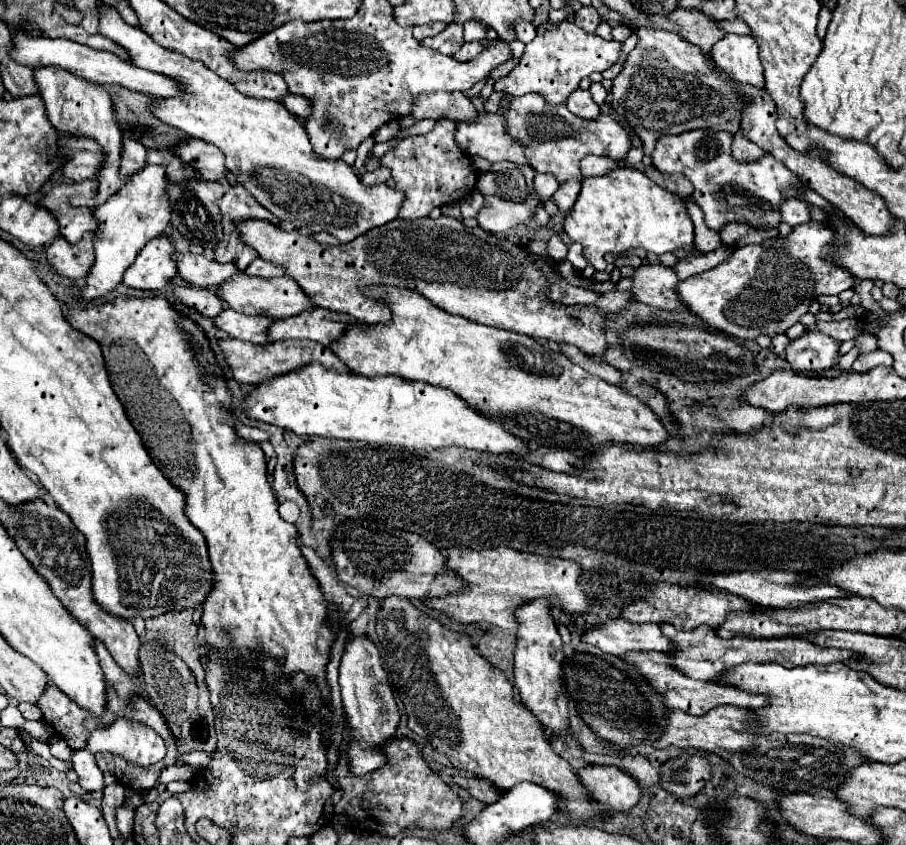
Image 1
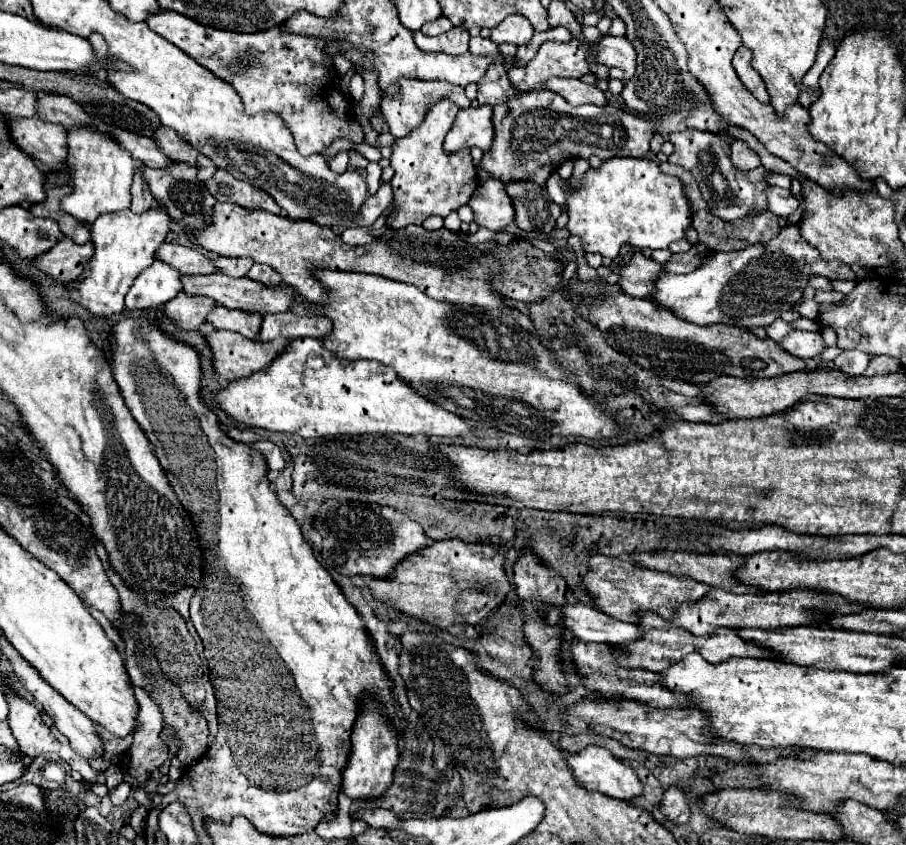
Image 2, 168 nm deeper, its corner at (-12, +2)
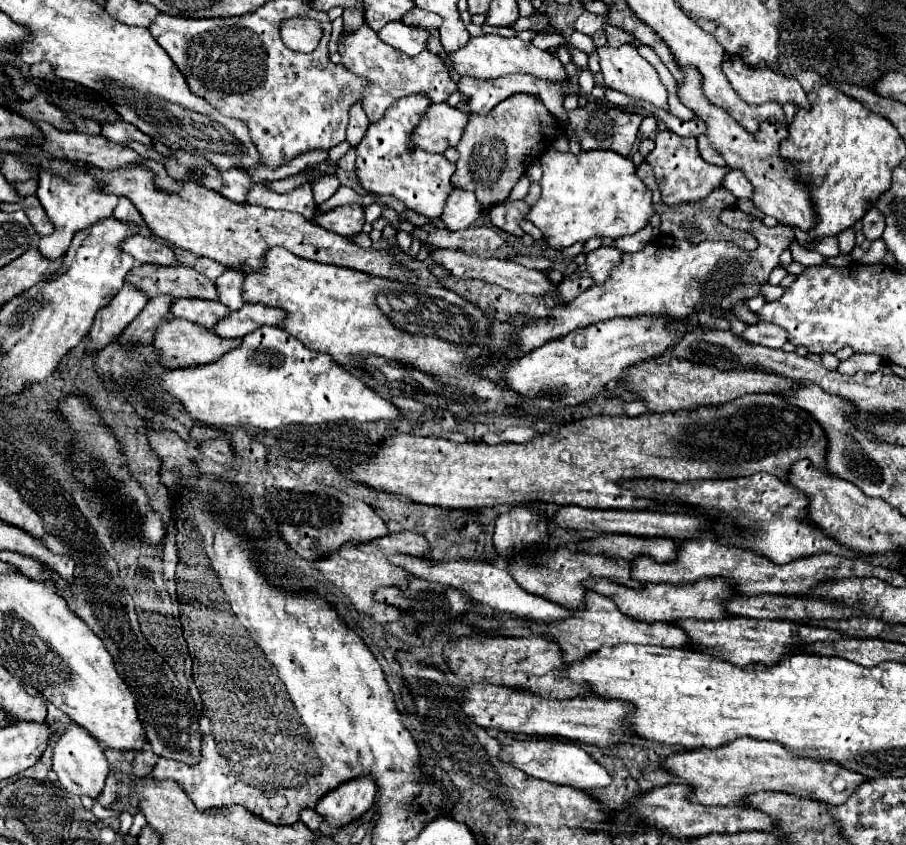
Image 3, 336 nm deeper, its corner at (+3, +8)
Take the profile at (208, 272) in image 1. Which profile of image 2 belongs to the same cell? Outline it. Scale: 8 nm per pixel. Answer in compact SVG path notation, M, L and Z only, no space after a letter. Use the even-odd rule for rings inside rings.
M163 243L157 249L155 257L169 263L183 275L211 275L211 273L219 271L203 253L199 253L191 247L175 245L175 243Z

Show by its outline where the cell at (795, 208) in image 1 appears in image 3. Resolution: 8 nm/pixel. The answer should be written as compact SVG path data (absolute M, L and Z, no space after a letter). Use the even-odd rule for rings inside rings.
M732 169L732 171L728 171L728 175L724 175L722 187L728 189L730 193L734 193L738 199L750 199L752 191L754 191L752 185L748 183L748 179L744 177L744 173L738 169Z

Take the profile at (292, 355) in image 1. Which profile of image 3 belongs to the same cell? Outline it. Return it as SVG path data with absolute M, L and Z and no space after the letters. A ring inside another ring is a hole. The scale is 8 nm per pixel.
M170 317L164 323L160 323L160 327L156 327L152 345L160 355L160 365L164 365L168 369L176 369L176 367L194 367L194 365L212 363L214 359L220 359L230 349L238 347L240 339L220 339L218 335L214 335L210 329L206 329L202 325Z

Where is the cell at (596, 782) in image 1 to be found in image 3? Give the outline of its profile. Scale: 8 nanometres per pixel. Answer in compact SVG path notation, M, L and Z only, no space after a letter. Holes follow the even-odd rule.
M516 739L512 743L502 743L500 761L510 763L512 767L558 785L570 785L574 789L594 789L594 787L608 787L612 777L608 771L598 765L586 751L570 741L554 741L554 739Z

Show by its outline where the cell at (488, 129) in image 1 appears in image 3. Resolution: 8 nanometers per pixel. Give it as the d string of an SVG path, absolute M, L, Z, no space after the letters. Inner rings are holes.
M436 103L428 107L428 115L424 115L416 131L412 131L408 145L422 147L430 153L444 153L460 141L466 123L468 115L446 103Z

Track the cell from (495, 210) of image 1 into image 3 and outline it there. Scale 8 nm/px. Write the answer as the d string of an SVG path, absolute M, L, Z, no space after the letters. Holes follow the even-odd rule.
M454 189L444 203L444 211L440 219L448 231L460 231L460 229L468 229L480 215L482 215L482 207L476 201L476 195L470 191Z

